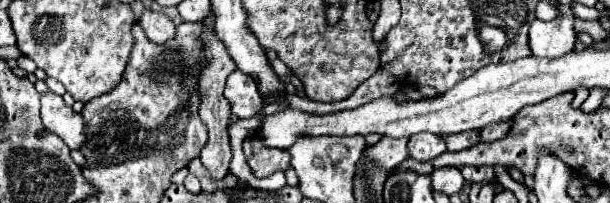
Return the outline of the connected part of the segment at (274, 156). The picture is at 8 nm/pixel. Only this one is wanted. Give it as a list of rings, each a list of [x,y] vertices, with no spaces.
[[[259,133],[249,135],[243,141],[245,159],[255,177],[271,177],[275,171],[285,171],[289,167],[289,155],[283,149],[267,149],[263,141],[259,141]]]

